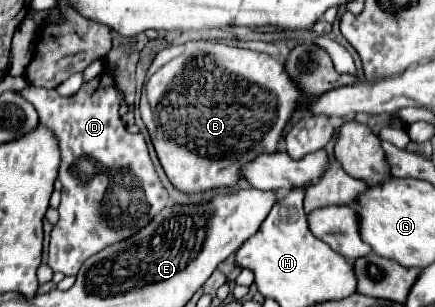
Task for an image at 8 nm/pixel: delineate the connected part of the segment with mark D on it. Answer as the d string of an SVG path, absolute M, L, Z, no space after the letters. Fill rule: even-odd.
M100 73L72 97L60 97L56 89L44 87L26 87L20 95L36 107L40 121L54 131L60 145L62 201L60 219L50 235L48 265L52 271L76 275L90 255L146 227L166 207L168 193L158 181L144 137L128 133L118 115L120 97L114 75Z

